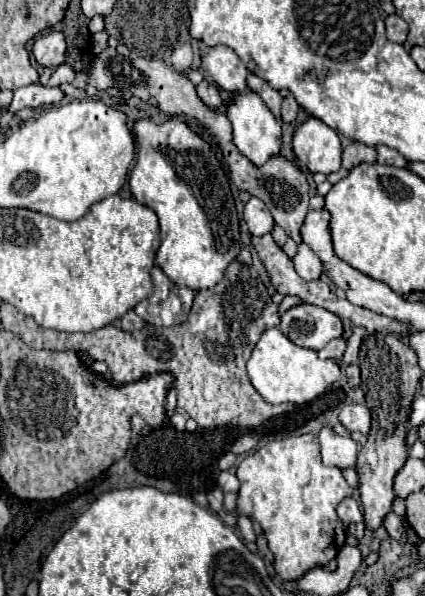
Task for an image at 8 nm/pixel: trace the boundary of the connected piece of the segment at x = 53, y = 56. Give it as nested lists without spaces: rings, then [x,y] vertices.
[[[48,33],[34,41],[34,57],[42,67],[58,67],[66,61],[66,43],[62,33]]]

